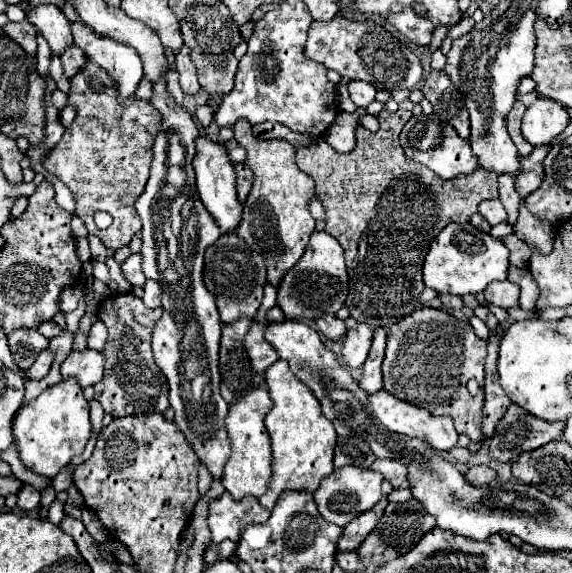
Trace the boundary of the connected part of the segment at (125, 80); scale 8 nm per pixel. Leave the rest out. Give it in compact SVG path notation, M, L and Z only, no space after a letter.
M81 21L71 23L73 41L85 51L87 57L97 61L113 77L113 83L121 99L131 97L143 79L143 67L137 51L115 39L109 39Z

